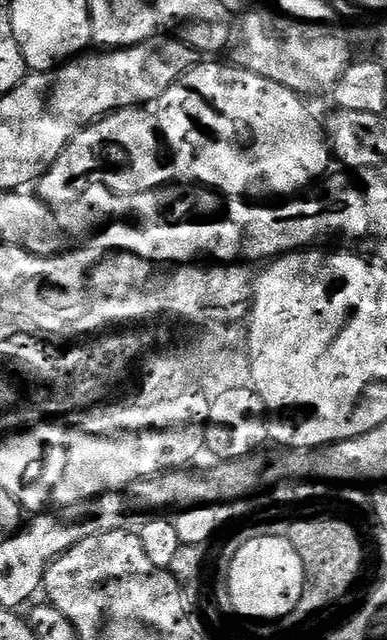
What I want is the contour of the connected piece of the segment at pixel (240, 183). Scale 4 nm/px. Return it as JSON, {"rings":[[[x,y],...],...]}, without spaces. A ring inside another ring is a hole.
{"rings":[[[199,62],[187,74],[183,74],[175,83],[164,92],[155,102],[155,119],[157,130],[167,149],[168,159],[171,161],[171,168],[177,171],[178,181],[188,182],[193,186],[200,186],[206,190],[212,190],[226,198],[293,198],[304,193],[308,184],[313,184],[329,168],[331,156],[327,151],[327,141],[323,131],[323,124],[320,119],[309,113],[309,108],[304,99],[296,92],[287,90],[287,86],[279,86],[279,82],[271,82],[259,74],[255,74],[250,68],[243,68],[229,64],[205,64]]]}

